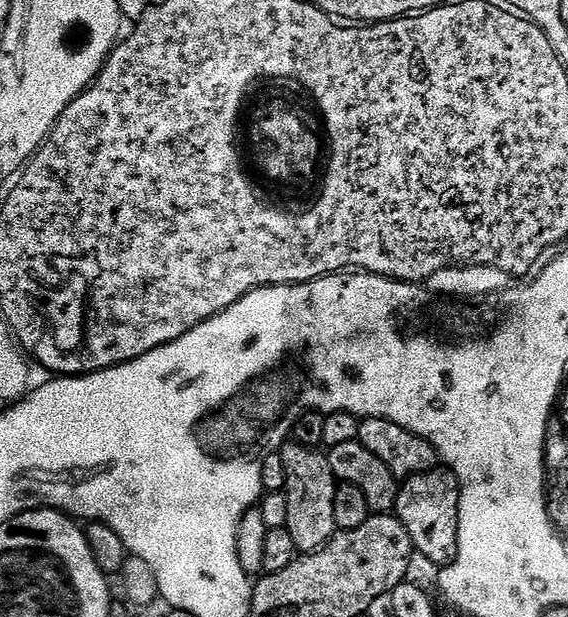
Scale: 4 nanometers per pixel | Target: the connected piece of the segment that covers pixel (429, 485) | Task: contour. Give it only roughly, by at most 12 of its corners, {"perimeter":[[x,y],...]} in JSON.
{"perimeter":[[448,468],[400,483],[395,517],[437,568],[457,556],[461,485]]}

